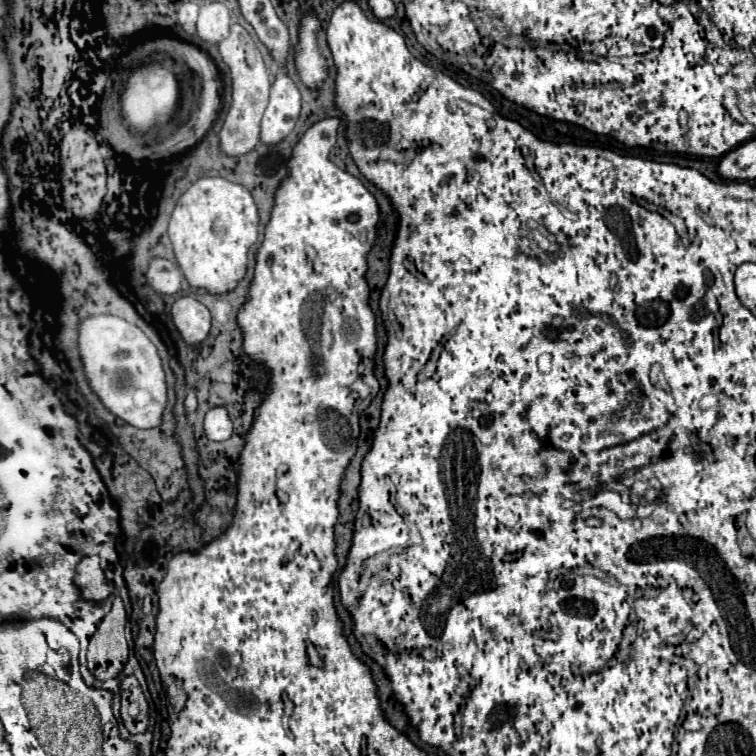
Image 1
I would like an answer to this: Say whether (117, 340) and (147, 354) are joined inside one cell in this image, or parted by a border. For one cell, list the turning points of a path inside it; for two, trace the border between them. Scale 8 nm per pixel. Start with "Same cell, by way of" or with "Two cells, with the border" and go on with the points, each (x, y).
Same cell, by way of (134, 343)

